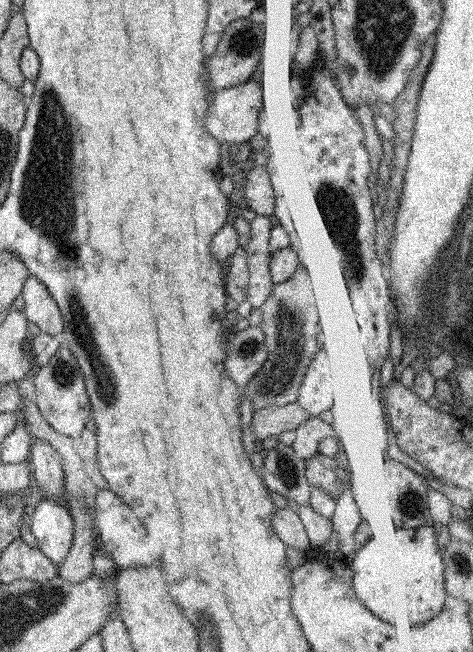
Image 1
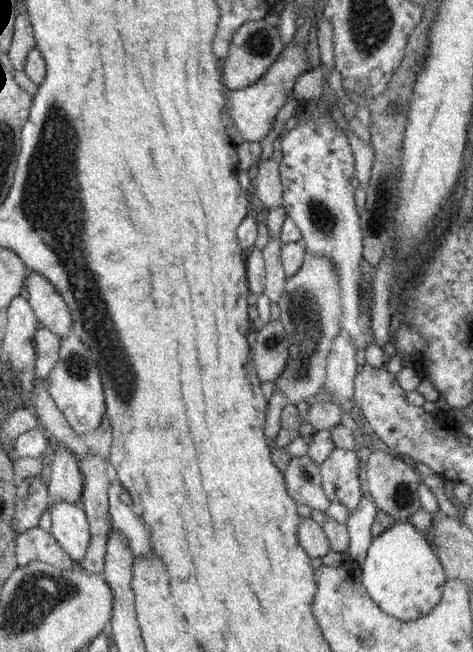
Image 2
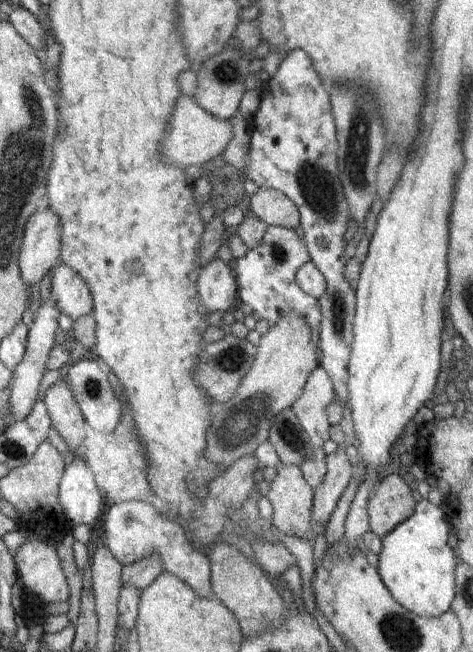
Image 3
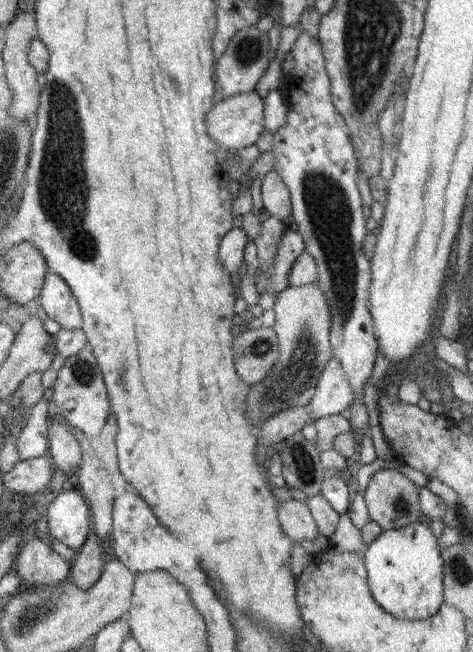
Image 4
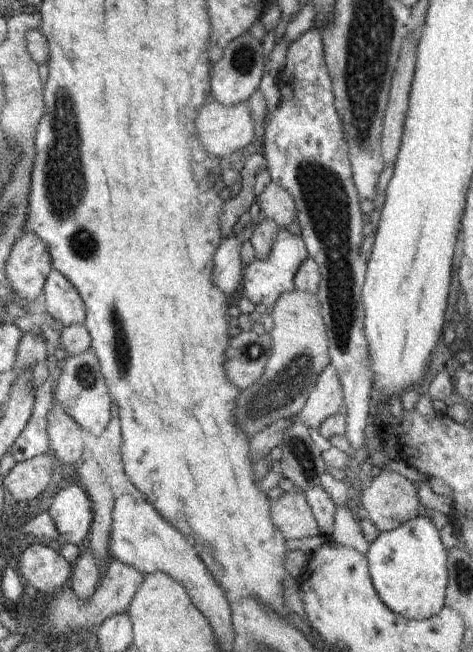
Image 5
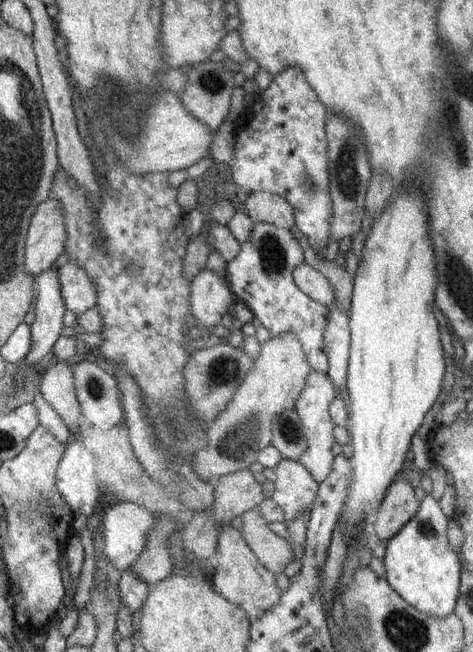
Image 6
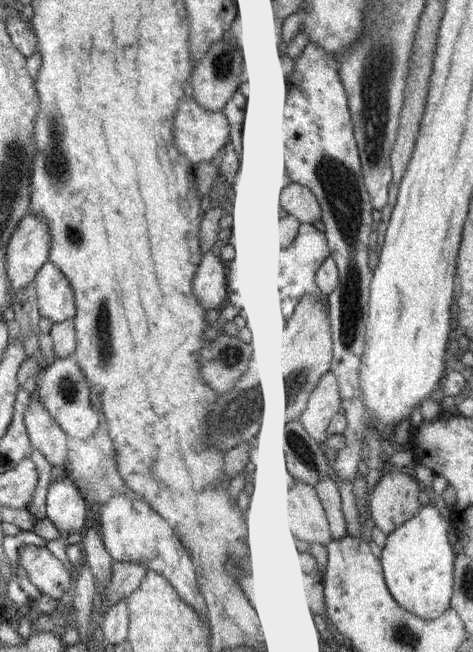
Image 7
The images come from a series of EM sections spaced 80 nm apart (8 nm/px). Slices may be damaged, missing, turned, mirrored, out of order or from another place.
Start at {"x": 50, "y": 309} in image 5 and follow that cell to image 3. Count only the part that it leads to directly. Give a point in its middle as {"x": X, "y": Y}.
{"x": 73, "y": 295}

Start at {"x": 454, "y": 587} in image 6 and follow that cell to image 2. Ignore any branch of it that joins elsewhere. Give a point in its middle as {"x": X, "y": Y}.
{"x": 400, "y": 570}

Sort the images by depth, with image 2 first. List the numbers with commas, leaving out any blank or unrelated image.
2, 1, 4, 5, 7, 3, 6

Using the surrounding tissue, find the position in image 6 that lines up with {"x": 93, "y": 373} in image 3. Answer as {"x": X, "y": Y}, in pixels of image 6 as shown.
{"x": 92, "y": 372}

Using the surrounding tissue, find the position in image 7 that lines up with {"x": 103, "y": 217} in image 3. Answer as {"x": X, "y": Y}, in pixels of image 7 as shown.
{"x": 96, "y": 215}

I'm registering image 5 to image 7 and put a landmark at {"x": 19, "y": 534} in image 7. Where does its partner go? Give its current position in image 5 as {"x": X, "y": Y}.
{"x": 23, "y": 532}

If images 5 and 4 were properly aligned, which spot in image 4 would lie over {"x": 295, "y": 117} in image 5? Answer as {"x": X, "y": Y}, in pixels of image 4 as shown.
{"x": 295, "y": 117}

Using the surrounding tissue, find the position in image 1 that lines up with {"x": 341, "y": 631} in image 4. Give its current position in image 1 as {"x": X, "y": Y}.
{"x": 333, "y": 632}

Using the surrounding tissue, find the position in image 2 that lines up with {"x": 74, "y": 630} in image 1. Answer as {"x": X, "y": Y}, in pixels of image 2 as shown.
{"x": 89, "y": 619}

